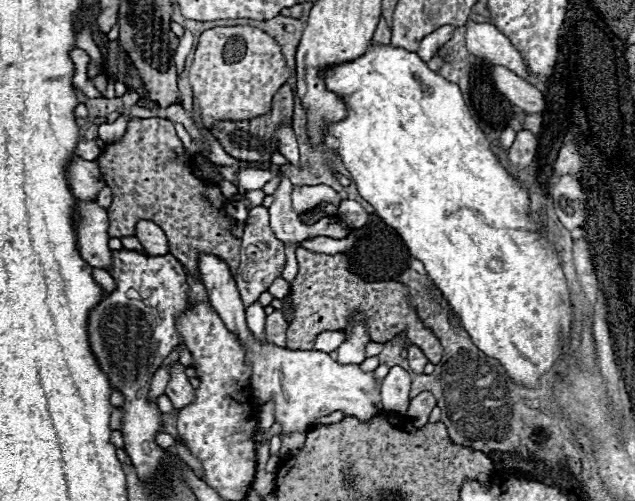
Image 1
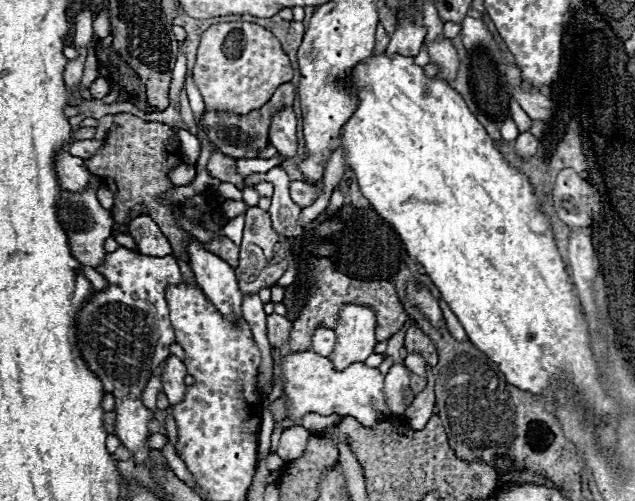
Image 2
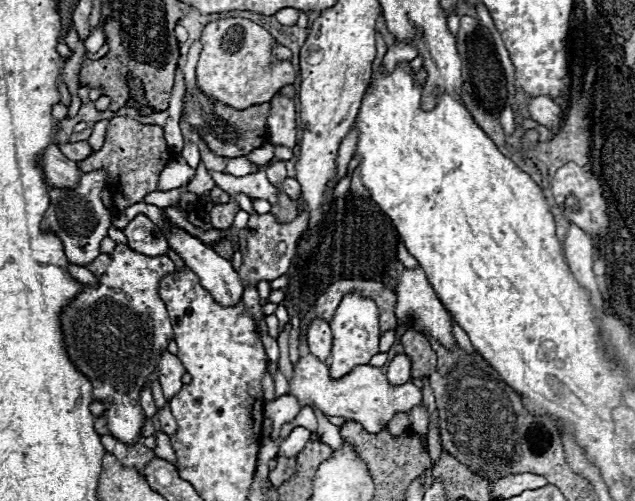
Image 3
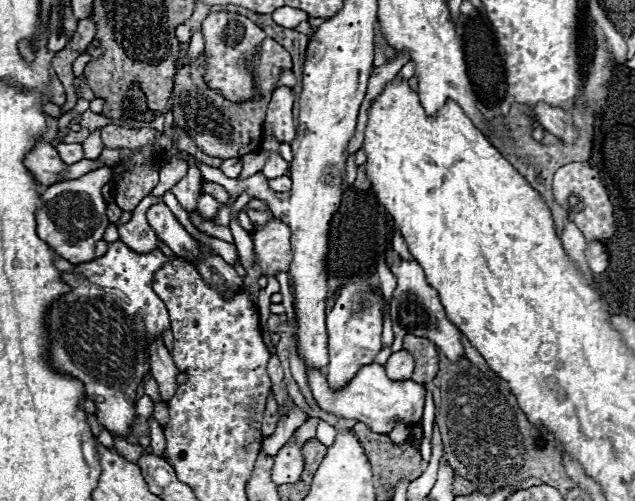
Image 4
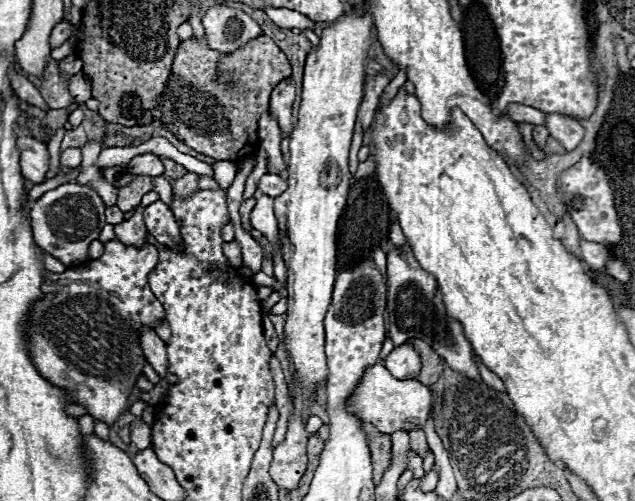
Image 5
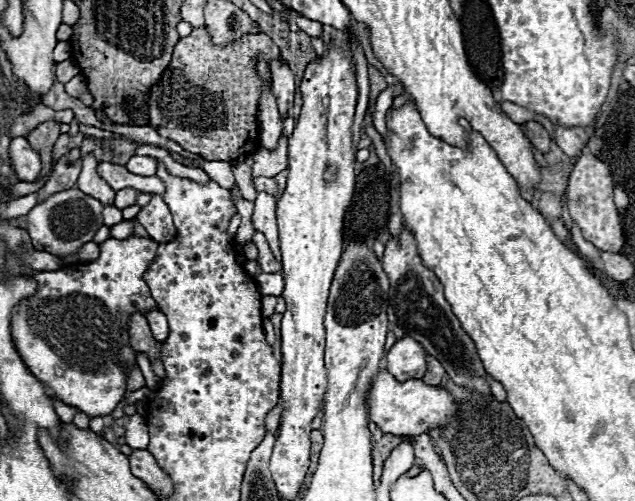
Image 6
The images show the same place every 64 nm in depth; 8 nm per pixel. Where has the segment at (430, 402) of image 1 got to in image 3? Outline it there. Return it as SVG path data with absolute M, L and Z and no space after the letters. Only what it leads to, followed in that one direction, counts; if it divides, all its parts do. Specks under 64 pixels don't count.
M420 404L418 408L412 408L408 412L408 420L410 420L410 428L414 432L418 432L420 436L427 436L428 433L428 410L424 404Z

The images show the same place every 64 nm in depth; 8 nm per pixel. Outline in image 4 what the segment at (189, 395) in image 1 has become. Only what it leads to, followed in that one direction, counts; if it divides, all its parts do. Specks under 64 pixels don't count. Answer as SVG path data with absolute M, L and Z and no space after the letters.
M152 342L150 344L150 366L152 366L152 376L158 382L162 402L168 402L172 394L178 388L178 368L174 364L174 358L170 356L168 348L162 342Z

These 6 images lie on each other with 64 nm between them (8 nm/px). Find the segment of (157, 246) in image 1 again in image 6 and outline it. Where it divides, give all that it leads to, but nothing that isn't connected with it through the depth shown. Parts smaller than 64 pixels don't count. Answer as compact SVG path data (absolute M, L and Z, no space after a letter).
M124 220L120 224L114 224L110 230L110 236L116 240L124 240L124 238L134 236L134 220Z

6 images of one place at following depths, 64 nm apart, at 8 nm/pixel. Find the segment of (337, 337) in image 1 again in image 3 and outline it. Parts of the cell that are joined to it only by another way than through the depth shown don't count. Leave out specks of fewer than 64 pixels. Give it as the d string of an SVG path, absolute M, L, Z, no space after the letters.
M314 320L310 324L308 334L306 334L306 340L308 340L310 354L314 354L316 358L320 358L322 362L330 356L332 332L330 332L330 326L324 320Z

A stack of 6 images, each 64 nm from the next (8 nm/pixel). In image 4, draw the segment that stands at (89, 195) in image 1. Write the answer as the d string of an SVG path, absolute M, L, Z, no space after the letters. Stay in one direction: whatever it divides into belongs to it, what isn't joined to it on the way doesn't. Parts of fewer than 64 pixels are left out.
M50 142L36 144L36 148L26 156L24 164L34 174L34 178L44 186L60 182L60 174L68 170L68 164L60 160L58 150Z

